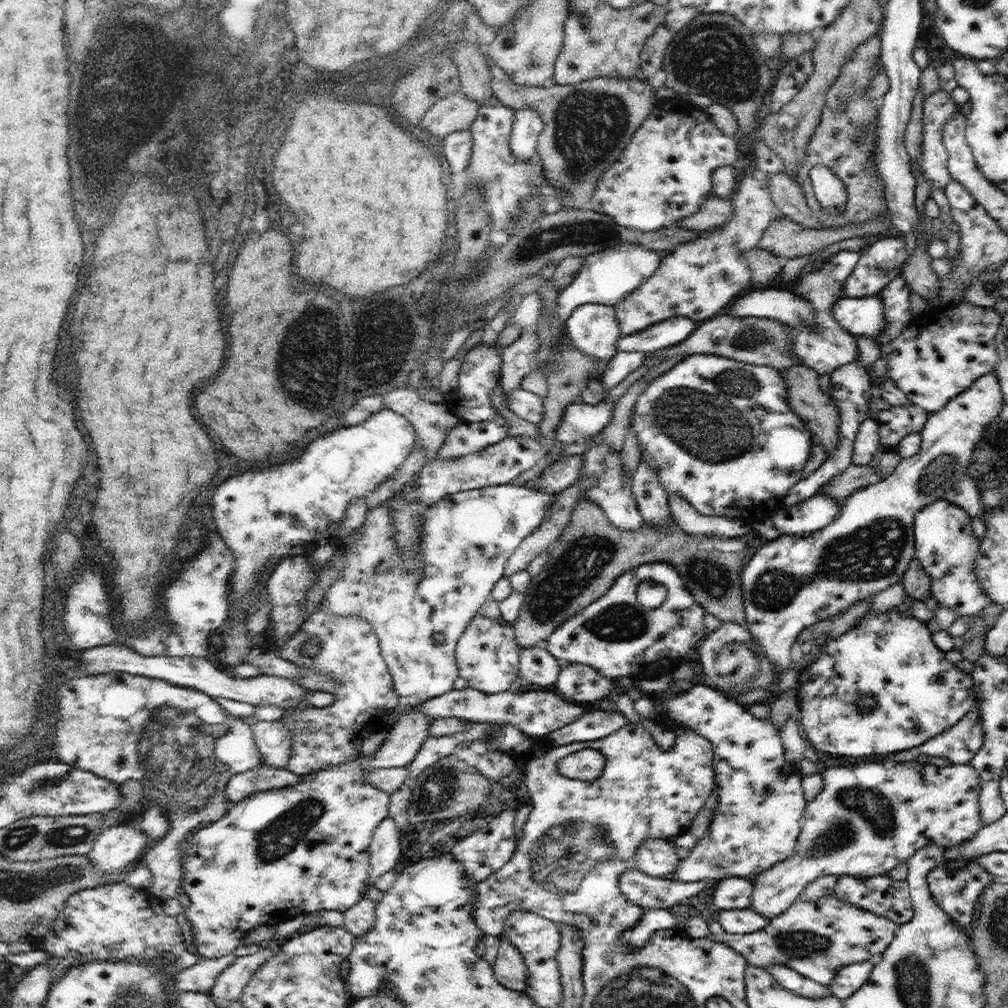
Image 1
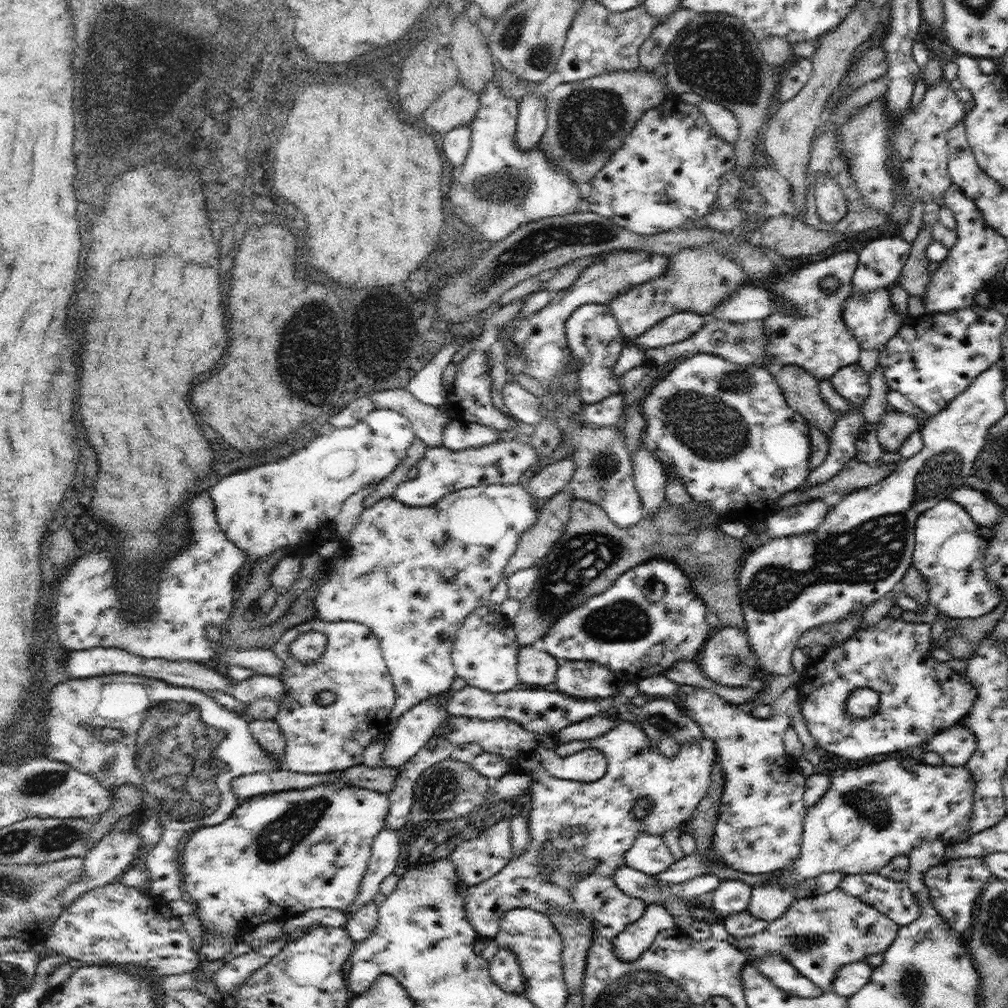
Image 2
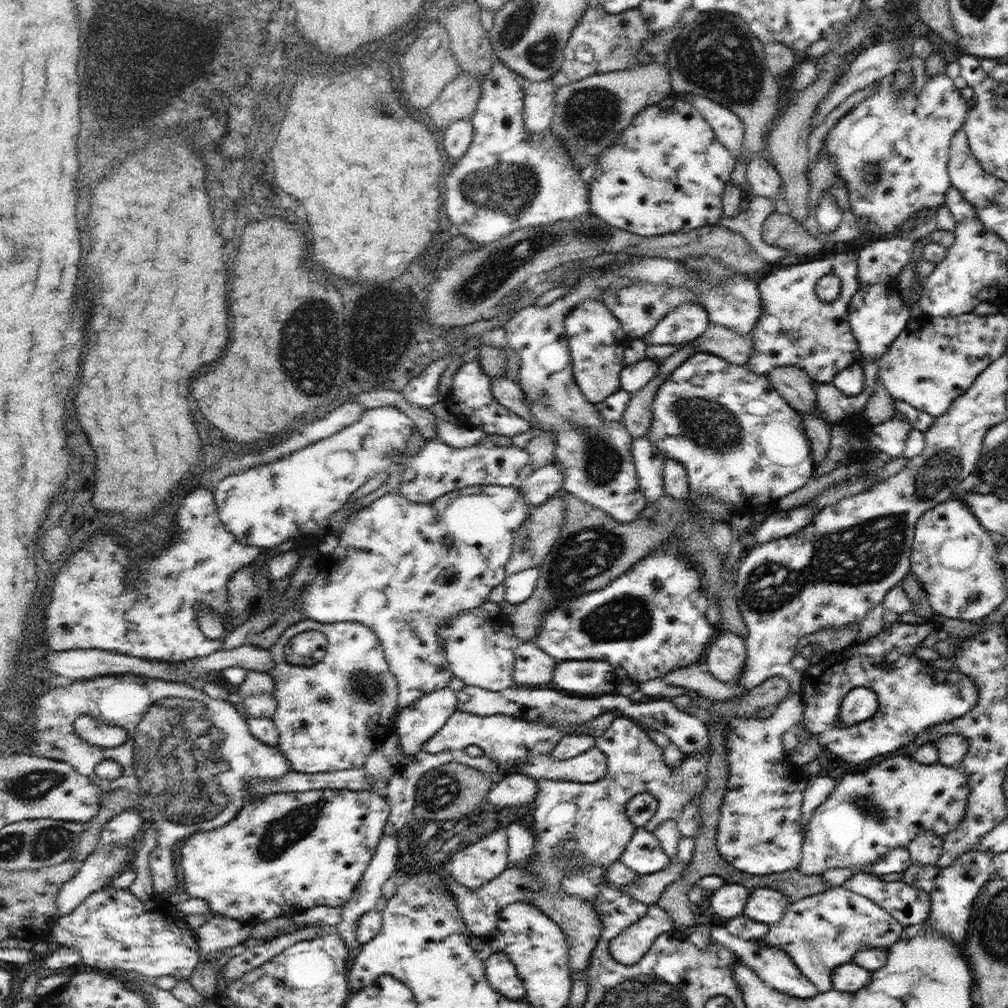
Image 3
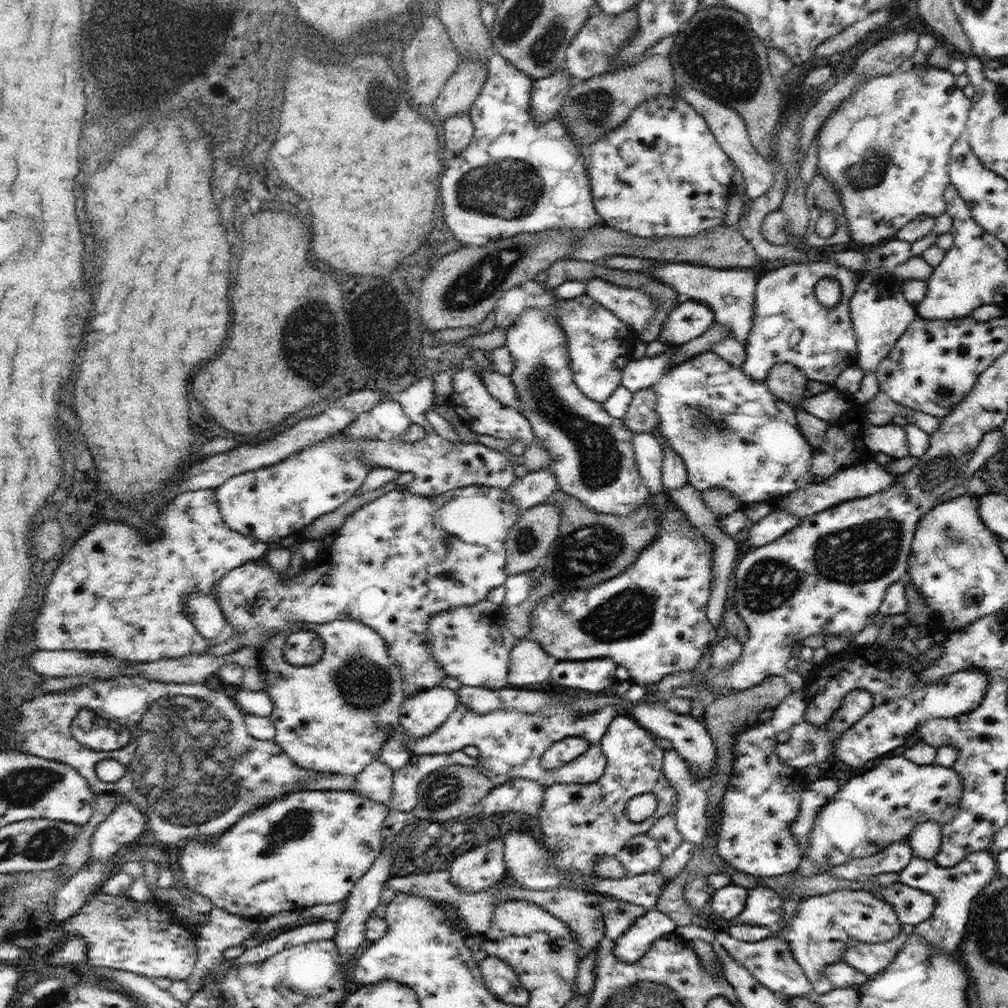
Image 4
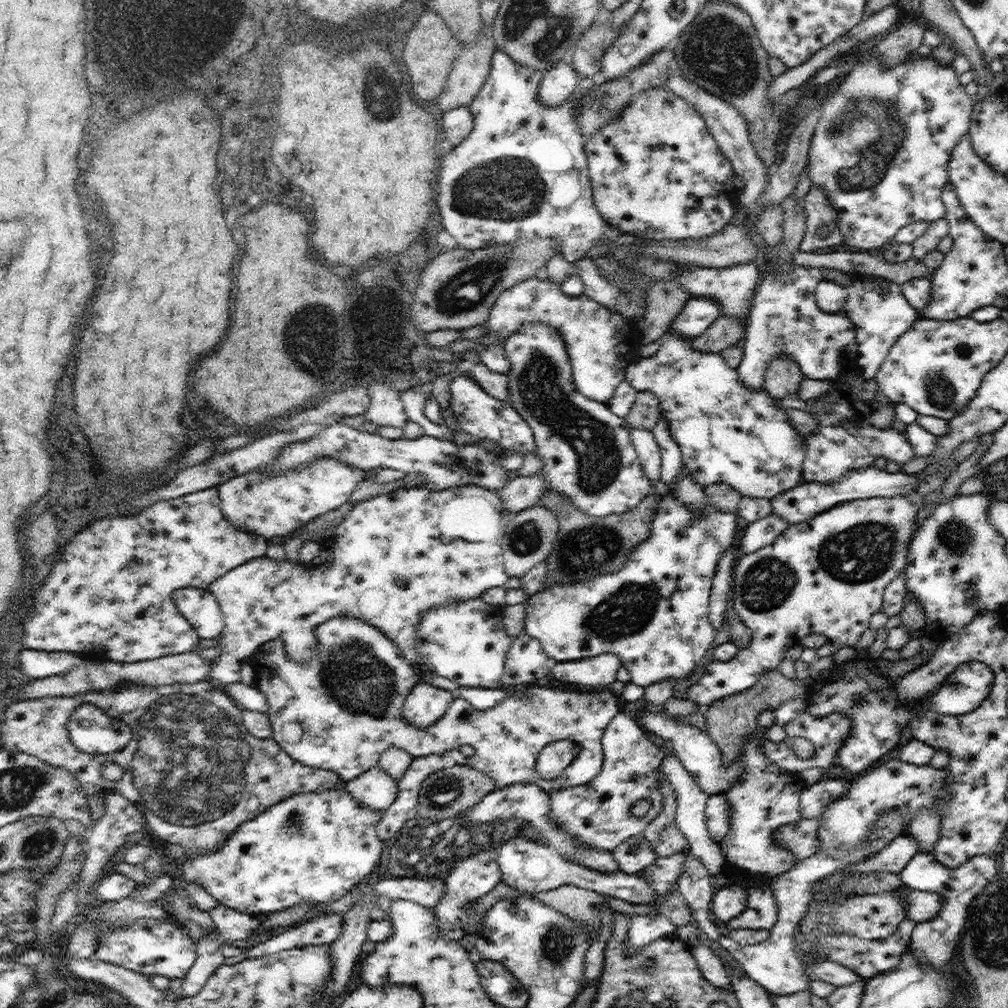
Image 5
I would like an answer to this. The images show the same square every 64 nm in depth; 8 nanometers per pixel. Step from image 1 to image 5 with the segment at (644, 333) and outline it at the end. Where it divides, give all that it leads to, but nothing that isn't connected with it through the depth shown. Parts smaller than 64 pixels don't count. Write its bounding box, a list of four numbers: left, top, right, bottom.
[669,298,721,340]

